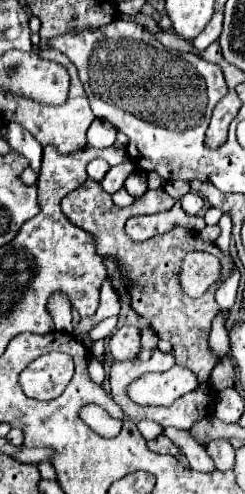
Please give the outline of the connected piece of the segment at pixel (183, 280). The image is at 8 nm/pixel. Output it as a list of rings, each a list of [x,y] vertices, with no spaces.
[[[189,252],[181,260],[179,286],[191,298],[201,298],[211,284],[221,278],[221,262],[207,252]]]

